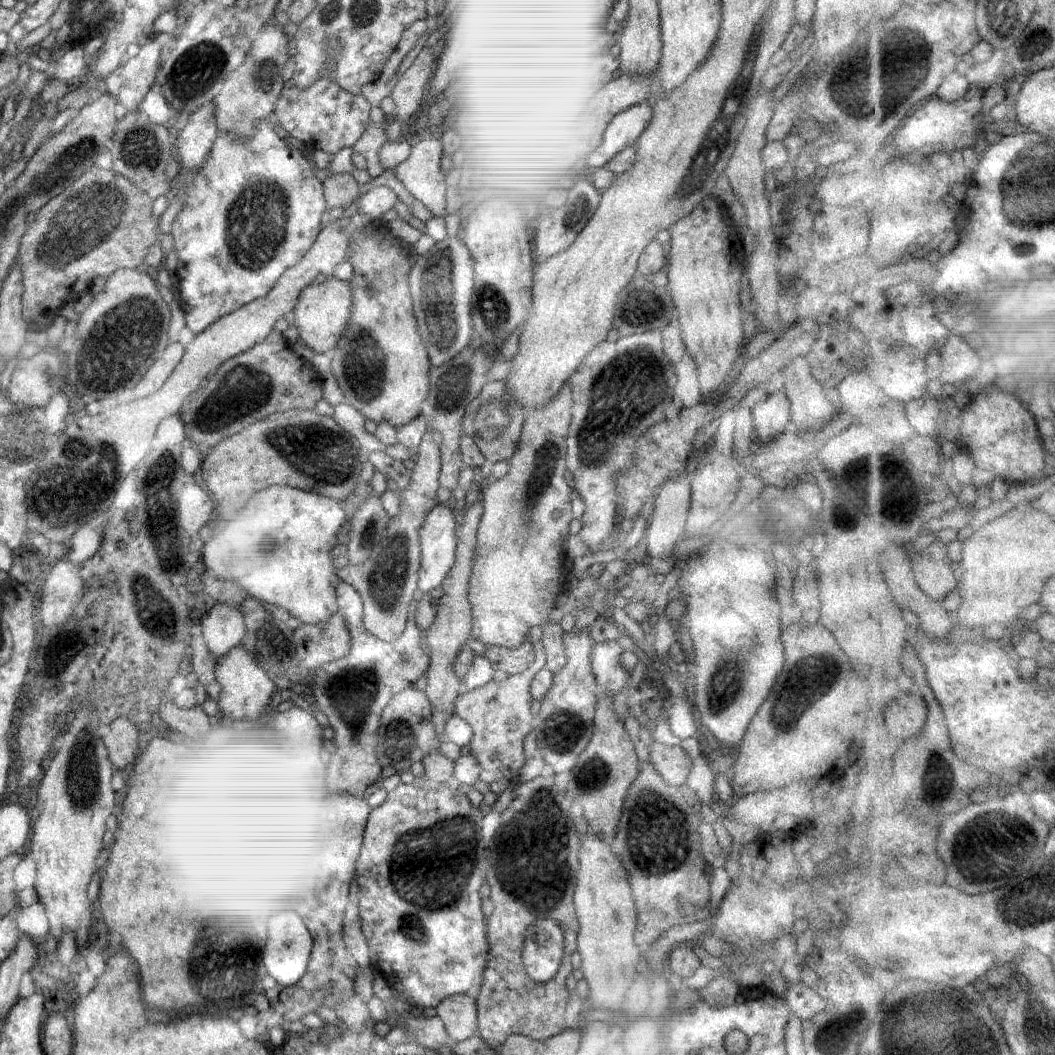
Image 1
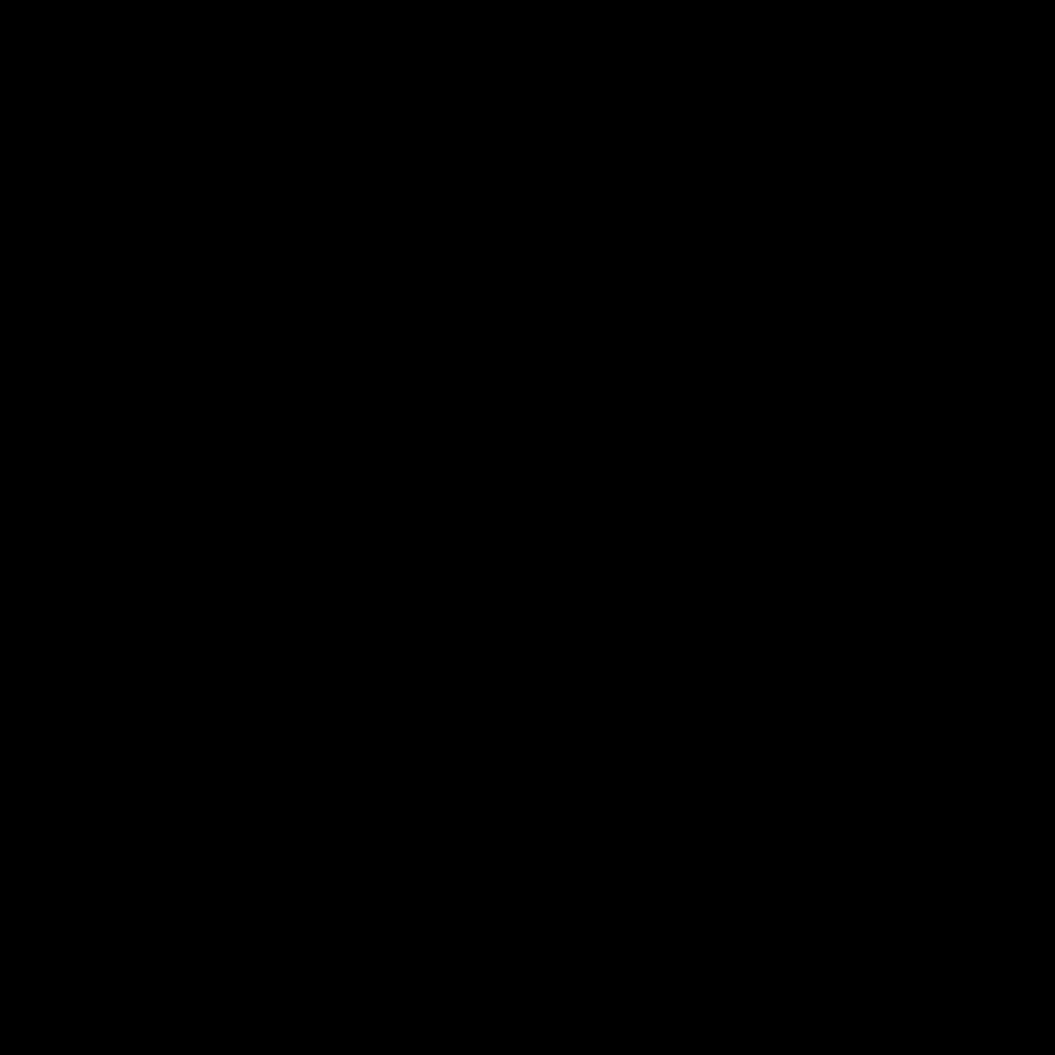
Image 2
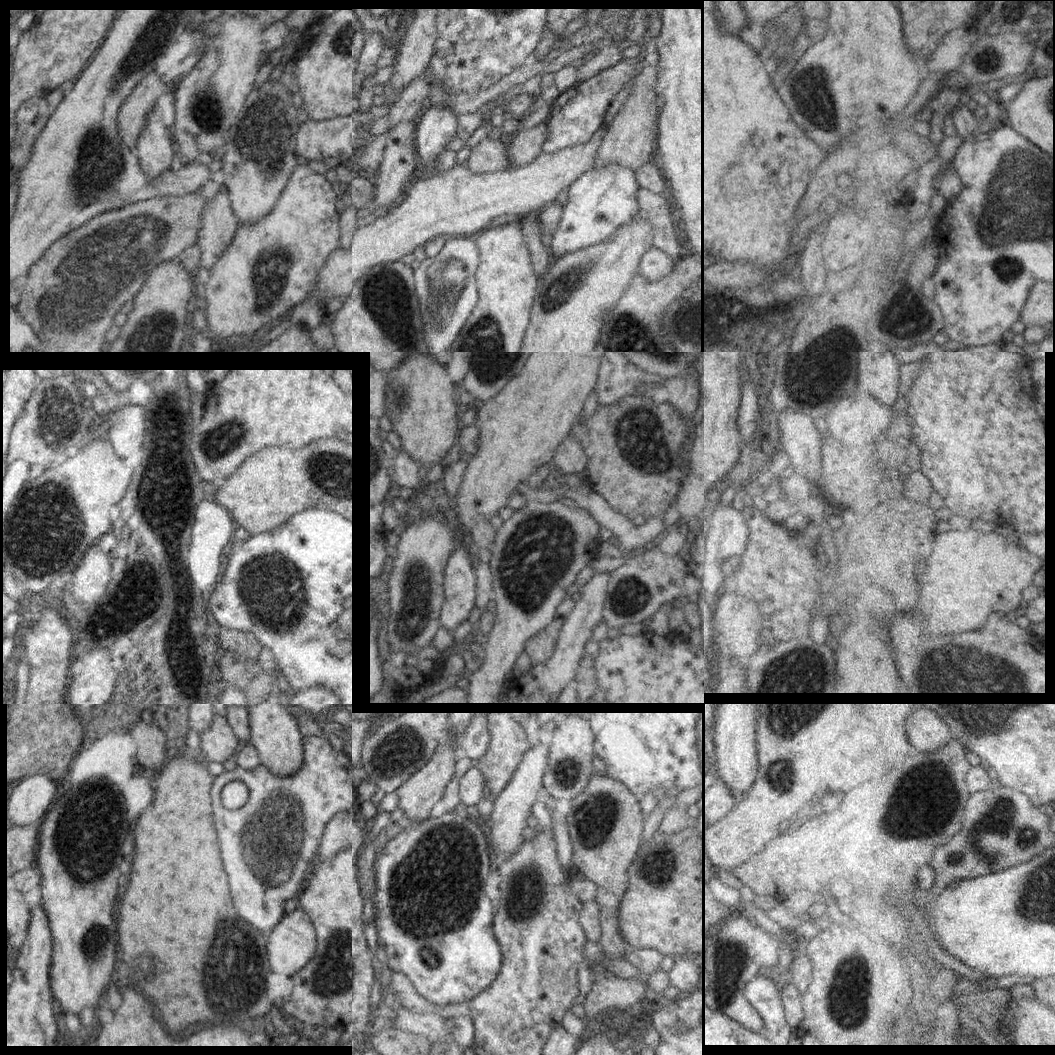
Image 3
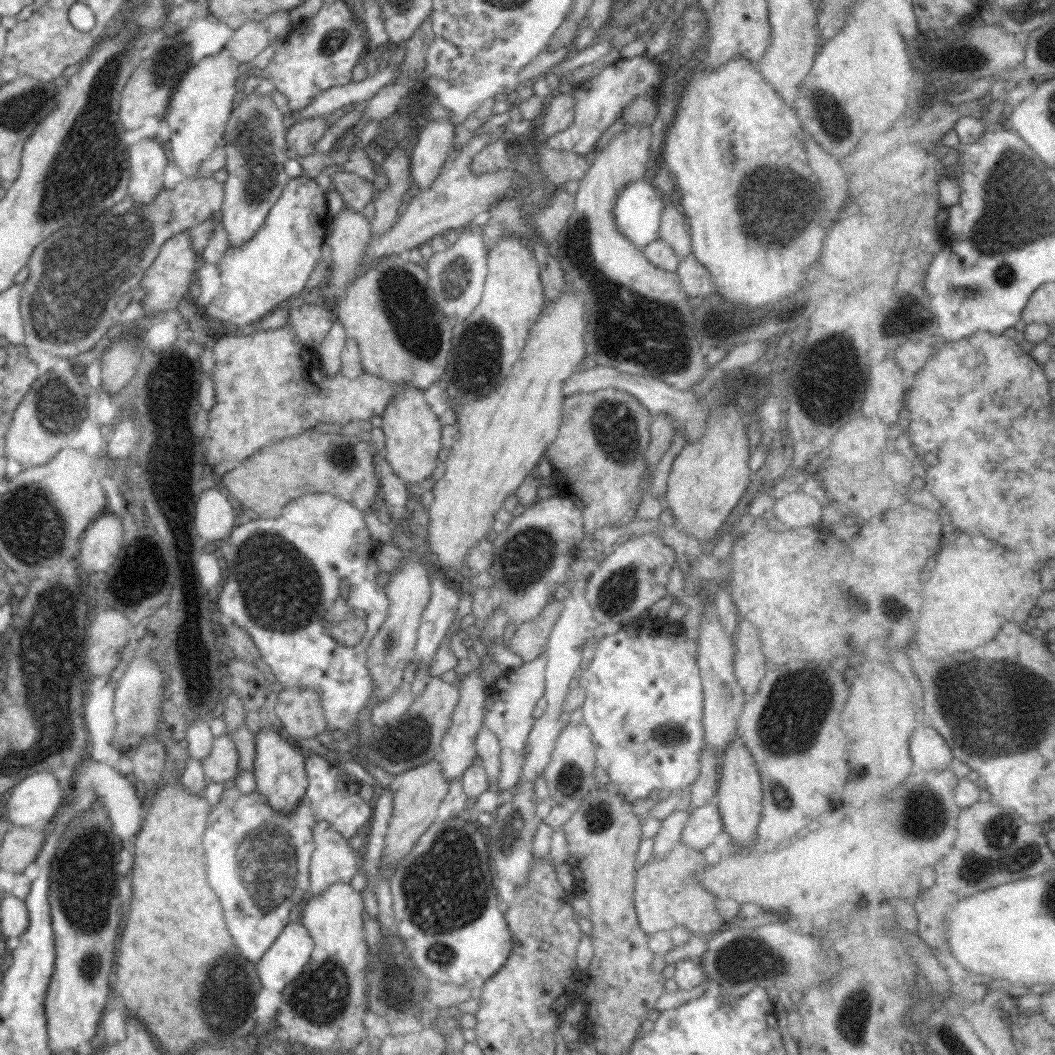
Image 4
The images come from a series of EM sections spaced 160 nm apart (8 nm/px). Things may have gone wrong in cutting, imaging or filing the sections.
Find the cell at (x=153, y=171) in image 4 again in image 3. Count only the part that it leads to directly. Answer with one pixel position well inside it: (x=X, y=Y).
(x=155, y=150)

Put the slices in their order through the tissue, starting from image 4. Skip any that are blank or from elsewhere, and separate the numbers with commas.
4, 3, 1

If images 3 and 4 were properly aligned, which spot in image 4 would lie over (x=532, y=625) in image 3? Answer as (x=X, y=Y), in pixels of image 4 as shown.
(x=514, y=626)

